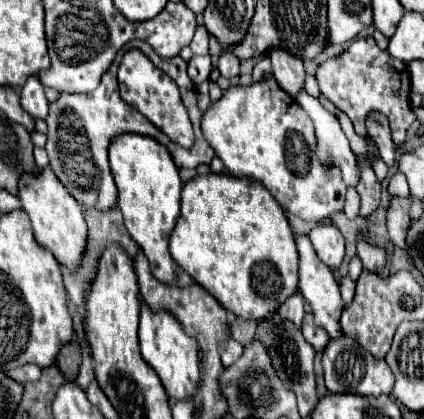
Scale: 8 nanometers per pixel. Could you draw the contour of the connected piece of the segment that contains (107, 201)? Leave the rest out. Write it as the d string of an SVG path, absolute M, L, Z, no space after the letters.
M133 40L133 48L139 48L147 56L151 56L153 64L159 64L159 68L165 74L169 74L175 82L179 82L179 86L183 86L185 106L189 110L189 118L195 128L195 144L191 150L175 146L175 142L171 142L161 130L157 130L139 110L125 104L123 98L119 96L119 84L117 84L119 60L113 62L113 66L107 70L107 74L103 74L101 84L93 92L85 92L85 94L63 92L63 94L59 94L59 98L49 104L49 114L45 118L45 122L47 122L45 150L49 154L49 166L55 172L55 176L61 180L61 184L67 188L67 192L77 202L81 202L81 206L85 206L85 208L107 210L117 204L117 186L113 182L113 176L109 170L109 160L107 160L107 146L109 146L111 138L117 134L137 132L137 134L151 136L151 138L163 142L163 146L167 146L167 150L171 152L171 156L179 168L197 168L199 164L209 164L215 156L209 142L201 134L201 126L199 126L201 110L197 108L195 84L191 82L191 78L187 74L187 62L181 56L161 58L153 52L151 46L147 46L147 42L141 42L141 40Z

